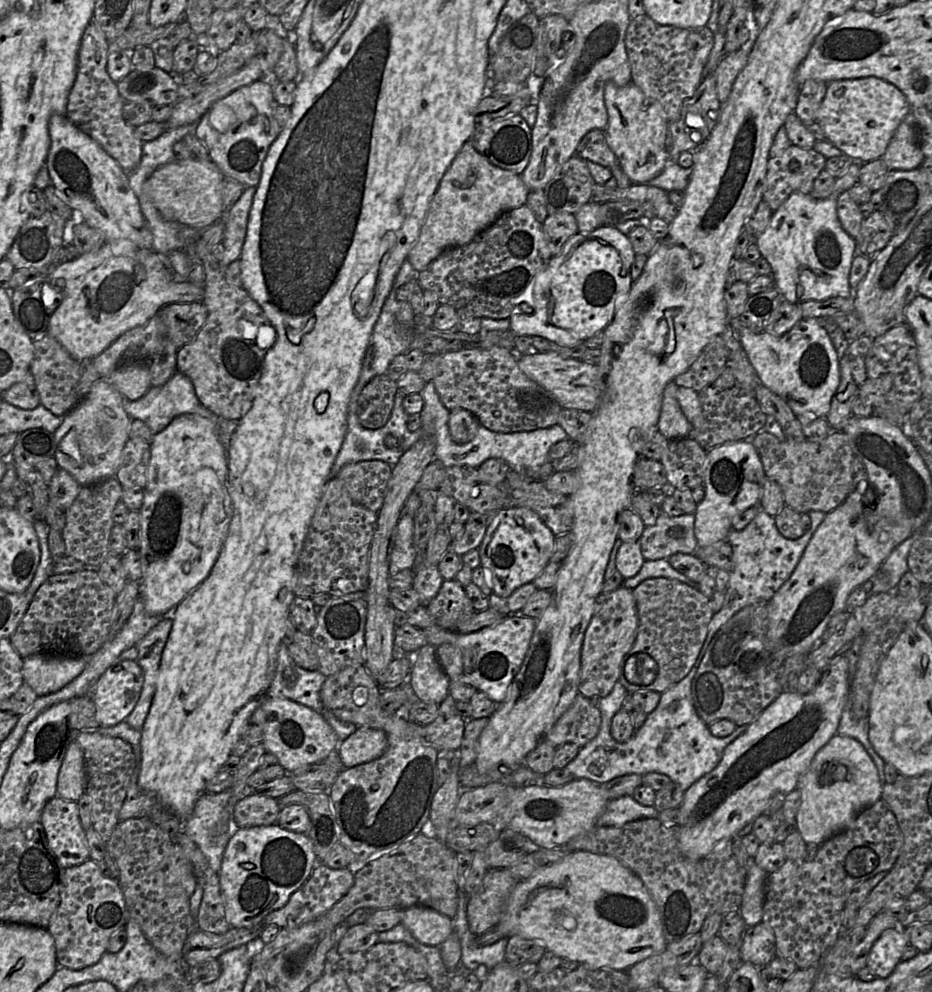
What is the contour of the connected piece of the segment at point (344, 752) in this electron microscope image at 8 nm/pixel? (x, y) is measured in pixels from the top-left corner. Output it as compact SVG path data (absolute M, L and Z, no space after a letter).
M359 727L348 738L340 741L337 752L344 768L354 767L378 759L386 751L388 746L387 735L380 729Z

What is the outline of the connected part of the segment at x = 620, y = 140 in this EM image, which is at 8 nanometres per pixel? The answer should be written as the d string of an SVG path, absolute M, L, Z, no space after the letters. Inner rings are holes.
M611 81L607 82L604 88L604 101L608 113L607 142L616 155L617 163L632 181L632 184L647 184L663 171L670 158L667 152L669 122L661 104L648 98L633 82L623 87Z

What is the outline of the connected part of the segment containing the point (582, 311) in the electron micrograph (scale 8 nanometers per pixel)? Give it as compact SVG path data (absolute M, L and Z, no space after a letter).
M603 225L591 232L578 232L565 243L561 253L553 256L548 262L547 266L537 274L534 279L534 285L529 286L526 289L525 293L523 294L522 304L520 304L519 309L515 311L509 318L510 330L515 335L540 336L563 346L574 346L578 343L583 343L597 332L603 331L610 324L617 309L626 299L632 286L631 266L634 262L635 256L636 253L633 250L630 239L614 226Z

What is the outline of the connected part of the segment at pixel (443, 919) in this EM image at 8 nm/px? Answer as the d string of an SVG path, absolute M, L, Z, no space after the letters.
M421 905L403 910L401 924L419 942L429 946L439 947L454 933L452 919Z

